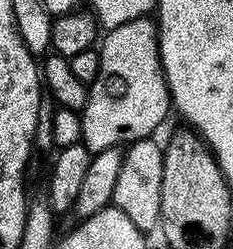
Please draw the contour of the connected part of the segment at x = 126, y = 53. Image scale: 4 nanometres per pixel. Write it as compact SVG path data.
M146 17L144 19L136 19L135 21L127 21L127 25L119 25L118 27L108 28L109 35L100 40L99 50L101 53L101 60L99 61L99 77L94 83L88 84L89 96L87 97L87 105L84 111L80 112L81 117L81 138L84 146L90 152L96 153L112 147L114 149L120 148L122 145L134 143L136 139L147 139L154 134L153 130L164 121L168 115L171 115L171 100L169 98L169 87L165 83L165 71L161 68L161 54L159 53L159 41L157 40L157 24L152 18Z

